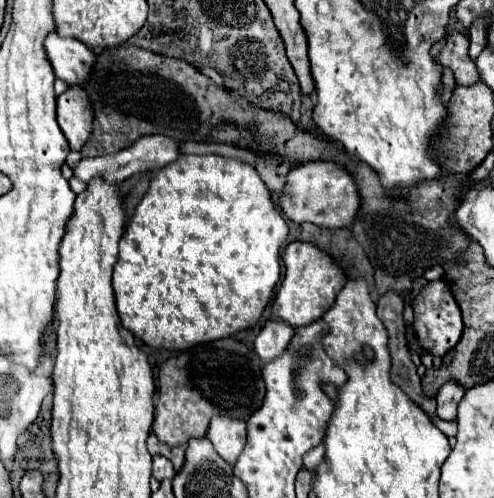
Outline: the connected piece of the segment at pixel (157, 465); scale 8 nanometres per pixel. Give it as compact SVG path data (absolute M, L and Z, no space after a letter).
M152 457L152 461L154 461L154 465L152 465L152 469L154 469L154 477L158 479L158 481L164 481L164 479L172 479L174 475L176 475L176 471L174 471L174 467L172 467L172 463L166 459L166 457Z

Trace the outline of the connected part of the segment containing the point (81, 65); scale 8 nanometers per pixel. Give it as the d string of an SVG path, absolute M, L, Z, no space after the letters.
M50 31L44 47L58 79L66 81L68 85L84 83L84 79L88 79L88 71L92 71L96 55L82 41L60 37L56 31Z

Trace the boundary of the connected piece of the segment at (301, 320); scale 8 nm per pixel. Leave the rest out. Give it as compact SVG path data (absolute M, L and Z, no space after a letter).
M302 241L290 243L284 249L282 261L284 261L286 273L276 293L276 299L270 307L274 313L274 319L276 321L280 319L292 327L304 327L304 325L318 321L324 315L324 311L328 311L328 307L332 307L332 303L336 301L338 291L346 283L346 275L336 263L332 263L332 257L328 253Z

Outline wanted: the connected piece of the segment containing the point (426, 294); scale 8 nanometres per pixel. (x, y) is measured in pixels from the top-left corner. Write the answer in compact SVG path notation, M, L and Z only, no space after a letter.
M444 279L438 281L430 281L426 283L420 293L414 299L414 327L416 327L416 335L422 343L422 347L438 357L446 355L460 339L462 335L462 315L460 315L460 307L454 301L452 293L448 291L448 285L444 283Z

